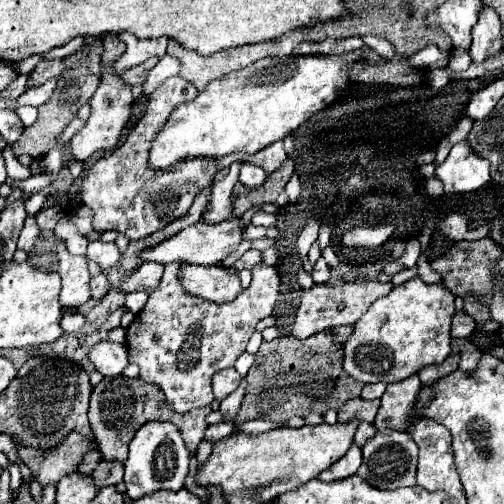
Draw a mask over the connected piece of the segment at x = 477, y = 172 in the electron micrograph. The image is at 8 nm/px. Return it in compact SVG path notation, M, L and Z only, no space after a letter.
M462 140L452 146L448 158L436 168L434 176L450 194L474 192L491 181L490 162L482 156L476 156L468 140Z

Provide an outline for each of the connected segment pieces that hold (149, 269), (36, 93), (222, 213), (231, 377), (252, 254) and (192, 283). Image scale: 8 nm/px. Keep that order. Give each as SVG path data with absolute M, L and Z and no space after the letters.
M142 262L132 274L128 274L126 278L122 278L120 282L120 292L128 294L134 290L144 290L144 292L152 292L162 278L164 266L154 264L154 262Z
M52 78L52 80L44 82L42 86L30 88L30 90L26 90L26 92L18 98L18 106L24 106L24 104L40 106L40 104L44 104L44 102L50 98L50 94L52 94L52 90L54 90L54 88L56 88L56 78Z
M234 162L230 168L228 168L228 176L220 182L214 182L212 186L212 194L208 198L208 206L202 214L204 220L208 222L222 222L226 218L234 218L234 212L232 212L232 200L230 200L230 194L232 194L232 188L234 184L238 182L238 170L240 170L240 164Z
M226 368L226 370L220 370L216 372L214 380L212 380L212 392L214 392L214 398L218 402L222 402L230 392L234 392L242 382L242 376L234 370L234 368Z
M248 250L248 252L244 252L242 254L242 258L232 266L232 268L236 268L236 270L242 270L242 268L252 268L252 266L256 266L256 264L260 264L260 260L262 260L262 254L258 252L258 250Z
M182 266L178 280L182 288L192 294L212 302L230 302L242 290L236 270L226 270L222 266Z

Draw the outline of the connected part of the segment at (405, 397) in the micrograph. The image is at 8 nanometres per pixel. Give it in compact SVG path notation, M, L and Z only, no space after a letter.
M410 376L408 380L388 384L382 396L382 406L376 414L374 426L378 430L382 428L392 428L400 432L408 430L414 418L414 406L416 406L420 390L422 390L422 384L418 376Z

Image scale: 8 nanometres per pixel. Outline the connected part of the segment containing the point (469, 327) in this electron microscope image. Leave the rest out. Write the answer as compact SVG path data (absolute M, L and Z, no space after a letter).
M456 312L452 318L452 338L468 338L472 334L472 330L476 328L476 322L464 314L464 312Z

